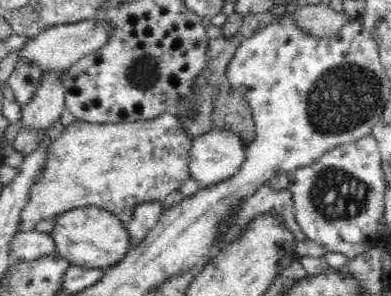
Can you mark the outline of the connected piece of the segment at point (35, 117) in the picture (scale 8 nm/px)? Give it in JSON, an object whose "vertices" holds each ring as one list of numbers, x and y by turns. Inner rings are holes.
{"vertices":[[65,72,43,73,37,94,29,104,25,104,21,111,22,128,30,130,47,129,66,110,64,106,66,89,58,77]]}

